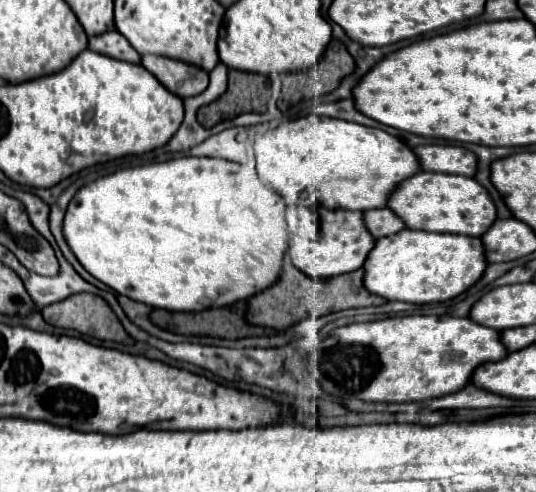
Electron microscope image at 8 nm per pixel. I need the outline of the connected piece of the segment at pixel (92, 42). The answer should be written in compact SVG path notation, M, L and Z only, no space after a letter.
M109 30L109 32L103 32L103 34L91 36L89 38L89 48L99 52L99 54L117 58L117 60L125 60L125 62L133 62L133 64L141 62L139 52L117 30Z

